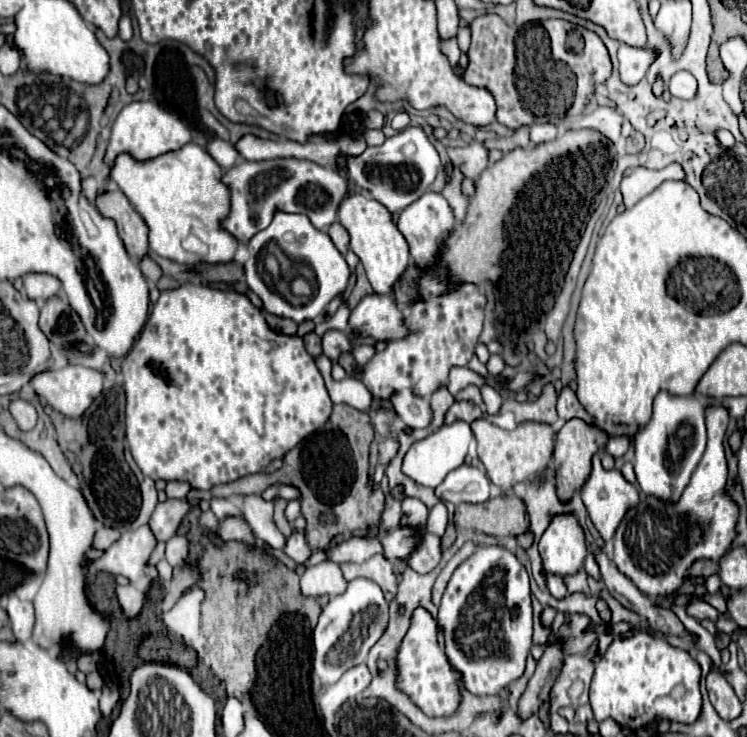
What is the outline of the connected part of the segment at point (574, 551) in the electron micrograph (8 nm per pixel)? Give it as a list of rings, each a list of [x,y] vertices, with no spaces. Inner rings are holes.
[[[572,514],[554,516],[540,544],[544,570],[556,576],[572,576],[584,566],[588,554],[584,532]]]

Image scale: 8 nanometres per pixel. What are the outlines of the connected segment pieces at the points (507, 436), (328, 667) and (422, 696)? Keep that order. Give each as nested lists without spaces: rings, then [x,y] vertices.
[[[480,418],[472,422],[472,432],[478,442],[480,462],[484,464],[492,484],[498,486],[502,492],[510,492],[514,484],[518,482],[526,482],[526,480],[542,482],[544,480],[548,462],[554,452],[554,430],[550,428],[550,424],[524,422],[508,432],[508,430],[502,430],[490,424],[486,418]]]
[[[352,580],[346,590],[332,596],[320,614],[318,626],[314,630],[314,674],[322,684],[330,686],[340,680],[340,676],[366,660],[370,648],[380,640],[388,628],[388,600],[380,586],[372,580]]]
[[[416,608],[410,630],[398,652],[398,686],[424,710],[424,714],[450,716],[460,704],[460,674],[450,668],[438,638],[436,620],[424,608]]]

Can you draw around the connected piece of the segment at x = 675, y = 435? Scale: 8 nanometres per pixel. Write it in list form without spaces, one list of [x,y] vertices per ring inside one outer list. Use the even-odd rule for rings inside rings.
[[[658,392],[650,422],[632,438],[634,470],[640,490],[662,500],[676,502],[684,492],[706,448],[706,402],[696,396],[672,396]]]

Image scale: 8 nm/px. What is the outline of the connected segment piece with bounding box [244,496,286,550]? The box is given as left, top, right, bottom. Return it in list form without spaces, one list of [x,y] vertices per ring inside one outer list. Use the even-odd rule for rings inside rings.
[[[246,496],[244,498],[244,518],[248,520],[254,534],[270,544],[276,550],[282,550],[286,546],[286,536],[276,528],[274,524],[274,504],[268,500],[262,500],[260,496]]]

